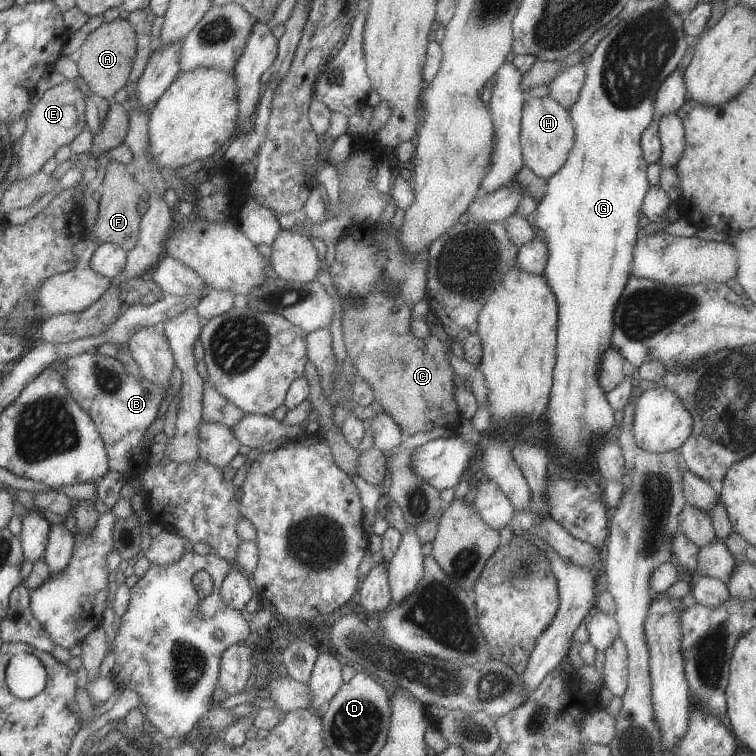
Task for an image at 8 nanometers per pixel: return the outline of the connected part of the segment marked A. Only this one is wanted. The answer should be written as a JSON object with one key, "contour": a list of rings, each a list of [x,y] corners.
{"contour":[[[113,19],[101,23],[98,29],[89,33],[80,45],[79,59],[76,61],[79,76],[93,95],[102,99],[113,97],[128,82],[132,58],[136,51],[136,36],[132,24],[126,19]]]}

